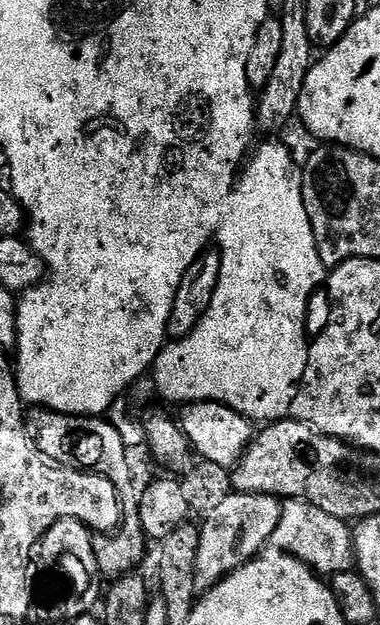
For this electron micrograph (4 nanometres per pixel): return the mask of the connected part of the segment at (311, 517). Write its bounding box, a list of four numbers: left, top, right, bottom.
[268,499,355,578]

